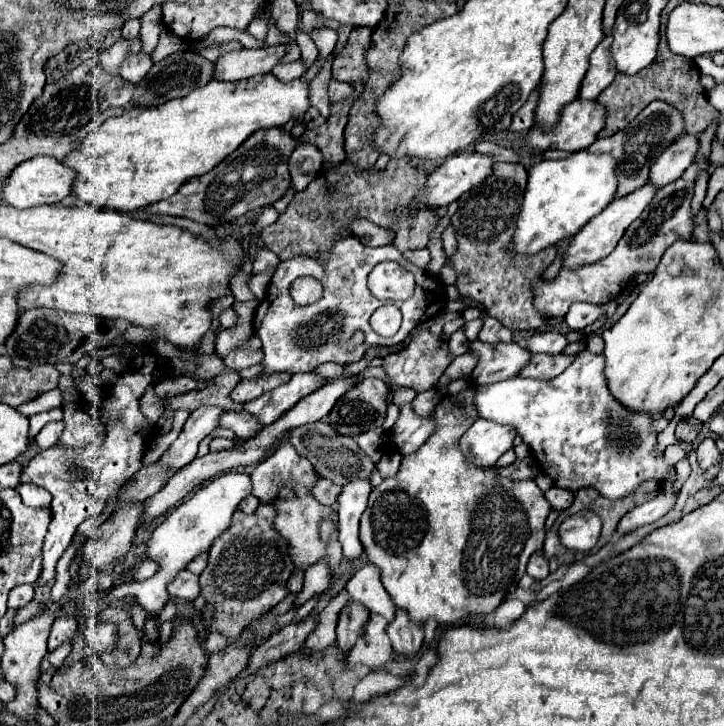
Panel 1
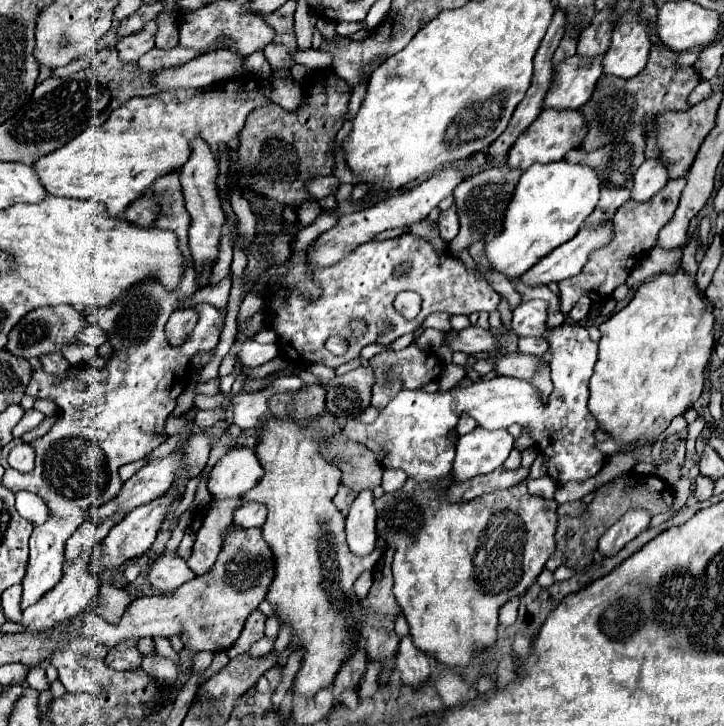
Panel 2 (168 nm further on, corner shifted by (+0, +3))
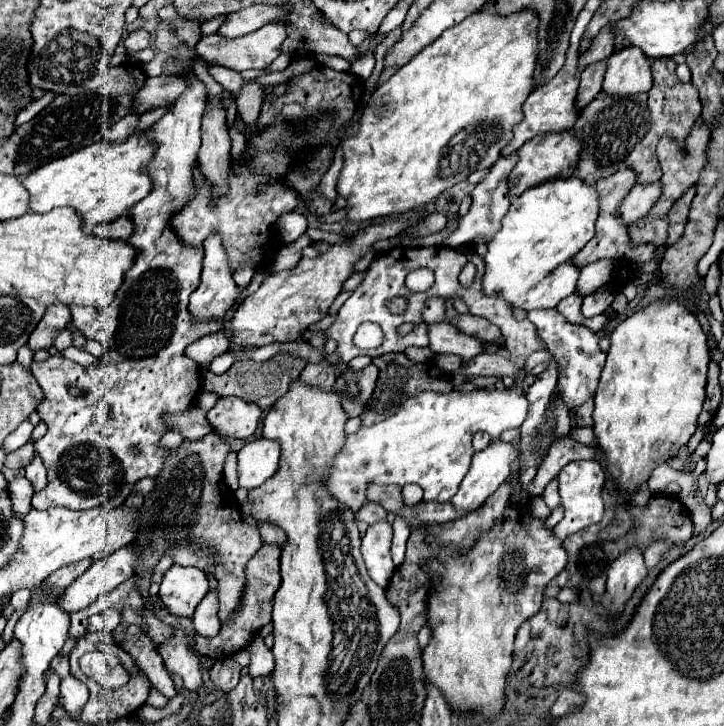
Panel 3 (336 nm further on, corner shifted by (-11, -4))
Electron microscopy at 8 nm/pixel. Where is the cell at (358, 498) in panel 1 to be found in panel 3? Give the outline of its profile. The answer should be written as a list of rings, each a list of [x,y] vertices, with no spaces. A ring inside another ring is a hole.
[[[379,521],[373,527],[367,529],[365,537],[363,537],[363,545],[361,545],[361,553],[367,565],[367,571],[371,575],[371,579],[381,585],[387,587],[393,571],[395,571],[395,563],[391,561],[389,555],[389,547],[391,547],[391,525],[387,521]]]

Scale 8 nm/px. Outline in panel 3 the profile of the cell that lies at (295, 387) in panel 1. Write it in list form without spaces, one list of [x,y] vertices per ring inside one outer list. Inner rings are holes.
[[[219,397],[215,407],[207,411],[211,429],[227,439],[249,439],[259,427],[261,409],[239,397]]]

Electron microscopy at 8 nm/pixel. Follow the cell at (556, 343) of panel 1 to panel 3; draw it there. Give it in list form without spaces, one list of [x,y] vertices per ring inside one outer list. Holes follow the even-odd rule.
[[[537,351],[537,353],[533,353],[531,357],[527,357],[527,361],[525,361],[525,365],[523,365],[523,371],[525,371],[527,375],[539,375],[541,371],[547,369],[549,361],[551,361],[551,355],[549,355],[547,351]]]

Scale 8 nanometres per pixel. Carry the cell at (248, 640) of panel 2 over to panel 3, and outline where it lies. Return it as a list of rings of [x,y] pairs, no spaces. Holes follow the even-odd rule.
[[[219,659],[215,661],[215,665],[209,669],[209,677],[211,677],[211,683],[217,691],[221,693],[229,693],[237,681],[239,681],[239,665],[233,663],[231,659]]]

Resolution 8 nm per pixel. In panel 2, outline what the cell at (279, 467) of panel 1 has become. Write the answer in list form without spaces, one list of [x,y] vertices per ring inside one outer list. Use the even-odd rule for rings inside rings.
[[[328,412],[304,427],[290,420],[270,418],[256,446],[264,476],[246,494],[248,500],[262,502],[268,508],[262,534],[276,558],[276,578],[268,600],[276,606],[274,612],[280,620],[292,626],[292,648],[306,648],[302,668],[292,686],[292,692],[306,696],[330,686],[342,662],[356,650],[364,612],[352,594],[352,584],[380,560],[380,548],[370,558],[360,558],[346,546],[344,514],[332,504],[340,472],[320,456],[321,446],[336,430],[340,430],[336,418]]]

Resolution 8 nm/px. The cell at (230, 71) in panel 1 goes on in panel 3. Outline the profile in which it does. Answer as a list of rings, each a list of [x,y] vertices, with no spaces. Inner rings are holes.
[[[149,77],[143,85],[143,89],[139,89],[133,97],[133,107],[131,113],[135,115],[143,115],[145,111],[151,111],[155,107],[163,107],[175,101],[175,97],[179,97],[179,93],[183,93],[183,89],[187,87],[187,77]]]

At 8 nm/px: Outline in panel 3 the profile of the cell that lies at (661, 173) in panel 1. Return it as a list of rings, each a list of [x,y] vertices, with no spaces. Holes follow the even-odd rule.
[[[655,183],[655,185],[635,185],[623,197],[623,201],[619,205],[619,217],[621,217],[623,225],[629,227],[631,223],[645,217],[645,213],[651,209],[651,205],[655,205],[657,199],[659,199],[659,183]]]

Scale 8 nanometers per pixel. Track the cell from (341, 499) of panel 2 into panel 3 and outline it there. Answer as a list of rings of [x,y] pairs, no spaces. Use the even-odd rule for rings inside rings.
[[[375,503],[363,505],[363,509],[359,509],[359,513],[357,513],[357,519],[367,523],[367,525],[375,525],[377,521],[381,521],[385,517],[387,517],[387,511],[381,505],[375,505]]]

